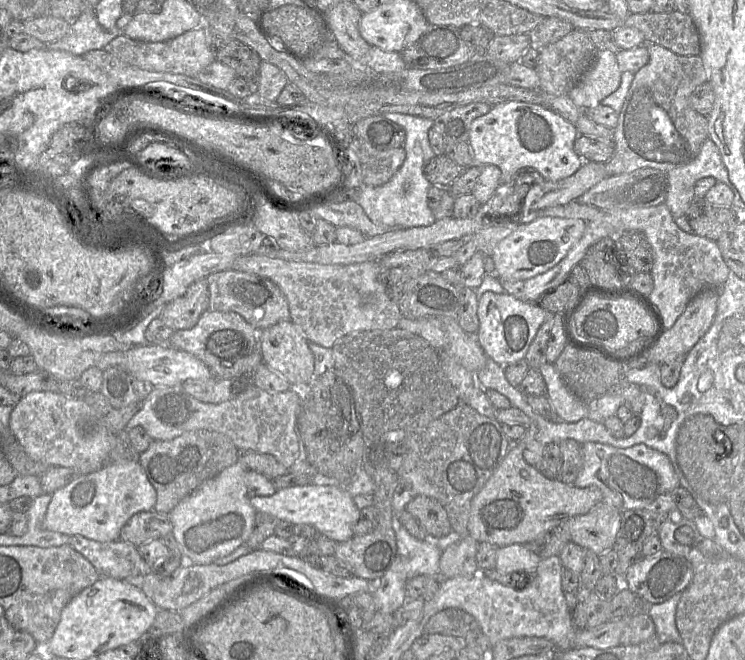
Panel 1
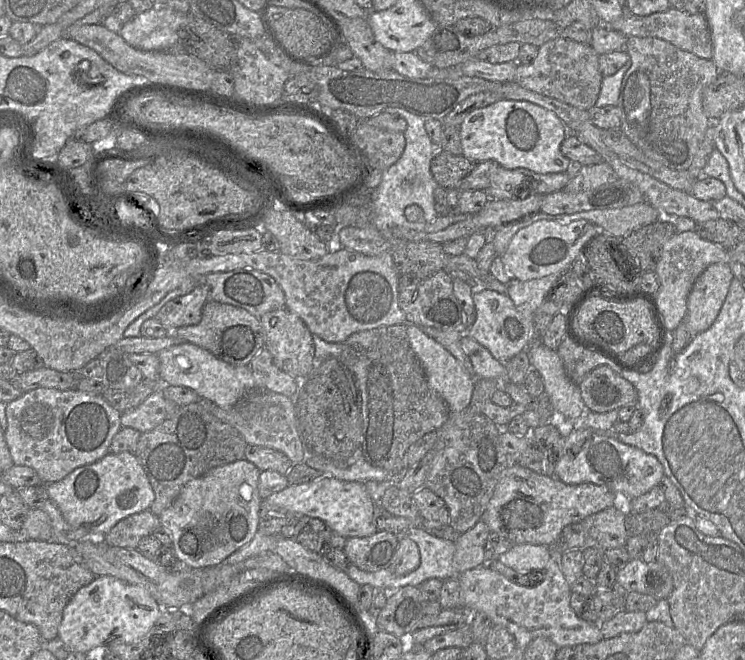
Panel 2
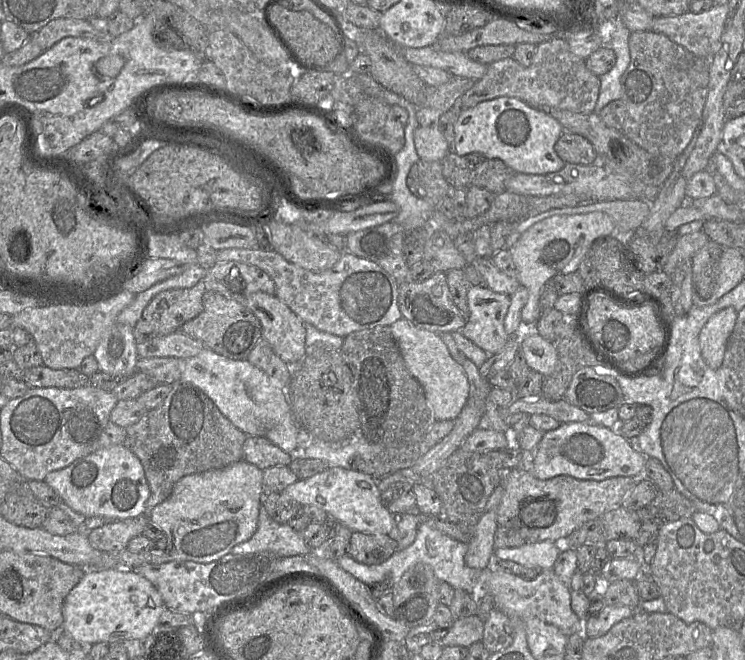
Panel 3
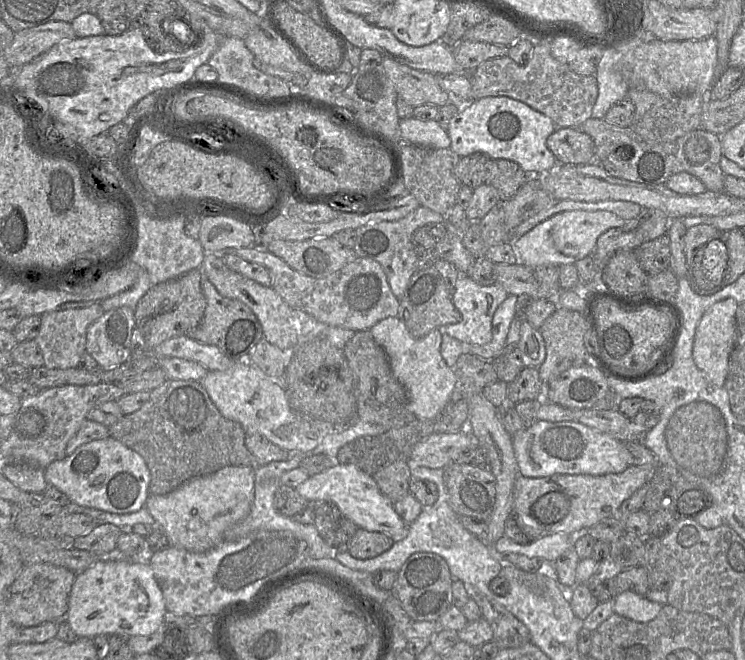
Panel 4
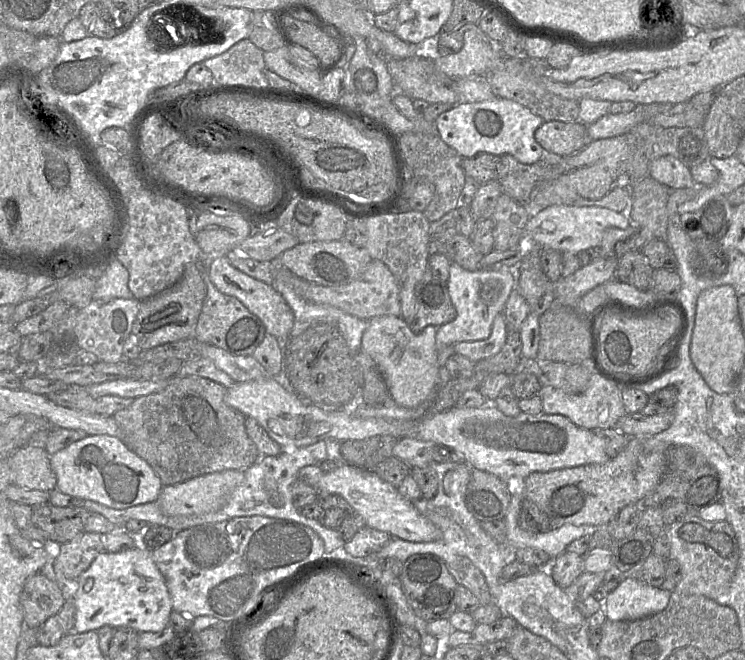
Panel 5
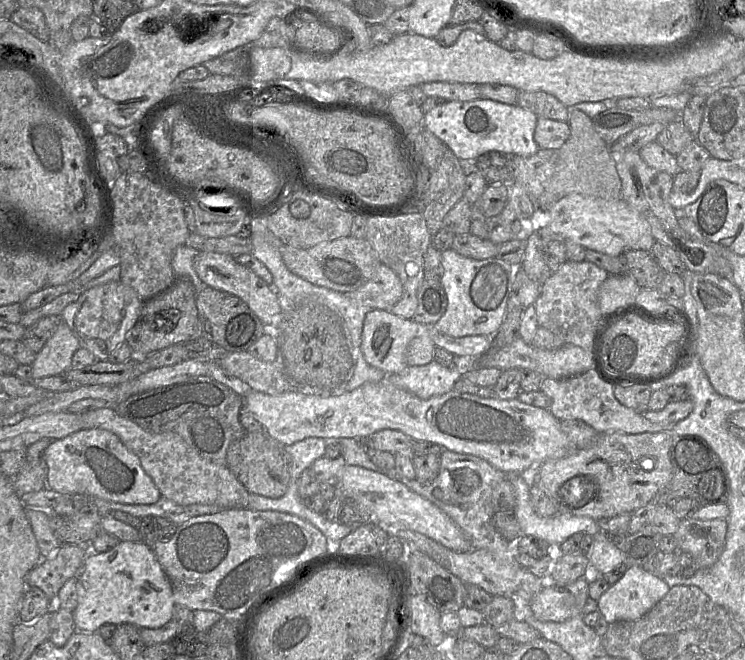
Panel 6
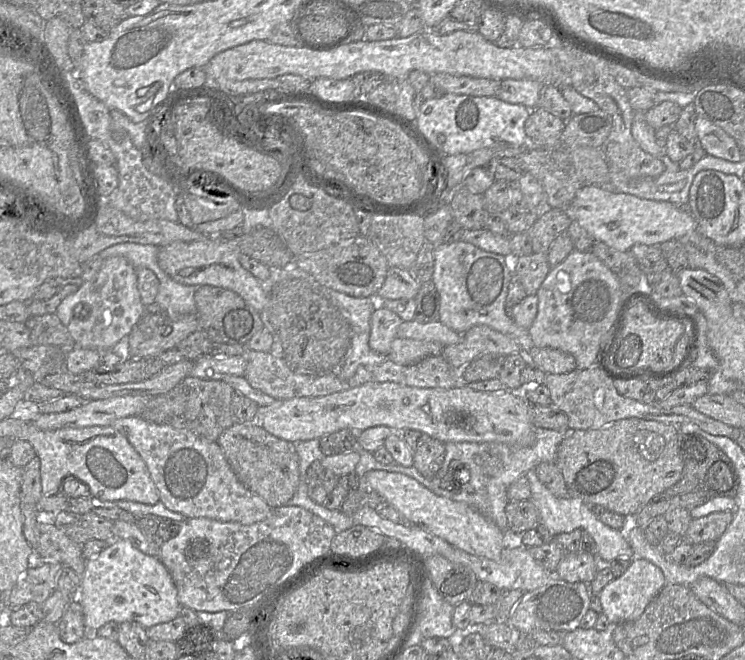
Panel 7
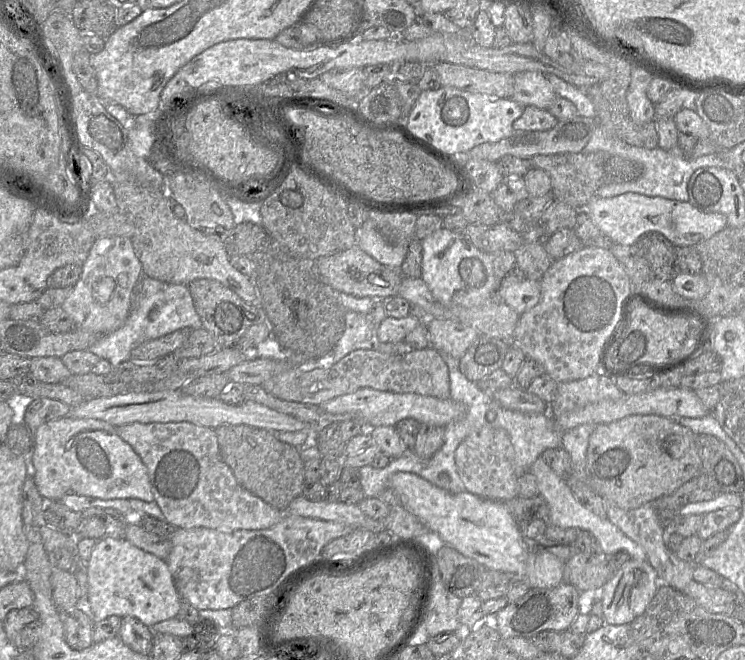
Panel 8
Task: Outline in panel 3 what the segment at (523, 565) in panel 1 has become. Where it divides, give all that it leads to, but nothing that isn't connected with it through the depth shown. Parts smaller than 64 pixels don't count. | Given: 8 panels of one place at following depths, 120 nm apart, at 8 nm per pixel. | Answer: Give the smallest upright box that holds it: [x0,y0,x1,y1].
[494,540,560,569]

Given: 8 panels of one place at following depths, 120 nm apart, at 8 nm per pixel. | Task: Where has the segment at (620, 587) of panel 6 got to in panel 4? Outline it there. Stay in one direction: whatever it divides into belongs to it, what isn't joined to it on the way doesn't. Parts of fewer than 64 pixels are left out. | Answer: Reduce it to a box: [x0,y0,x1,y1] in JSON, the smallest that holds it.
[613,591,663,623]

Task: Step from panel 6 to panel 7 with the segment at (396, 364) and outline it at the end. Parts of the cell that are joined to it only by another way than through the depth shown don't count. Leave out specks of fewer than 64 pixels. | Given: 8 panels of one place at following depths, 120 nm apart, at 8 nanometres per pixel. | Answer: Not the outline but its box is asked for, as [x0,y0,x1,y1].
[370,303,402,355]

